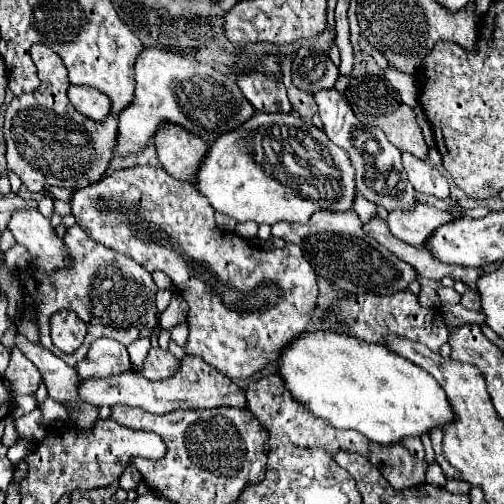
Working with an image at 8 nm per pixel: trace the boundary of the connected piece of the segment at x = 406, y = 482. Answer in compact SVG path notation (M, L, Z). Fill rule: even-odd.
M400 442L390 446L380 446L374 450L376 452L372 454L372 458L378 458L378 462L374 464L382 470L382 476L390 482L392 488L404 490L426 482L424 476L428 462L414 458Z

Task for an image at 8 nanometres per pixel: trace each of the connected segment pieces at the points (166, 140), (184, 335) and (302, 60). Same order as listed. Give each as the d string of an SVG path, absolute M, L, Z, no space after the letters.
M162 124L154 140L164 170L170 172L170 176L178 176L178 180L196 184L196 174L206 158L208 144L174 124Z
M180 324L180 326L174 326L172 330L170 330L170 336L172 336L172 340L178 344L178 346L186 346L186 340L188 340L188 326L186 324Z
M300 48L292 60L292 82L304 92L332 88L340 76L338 68L322 48Z

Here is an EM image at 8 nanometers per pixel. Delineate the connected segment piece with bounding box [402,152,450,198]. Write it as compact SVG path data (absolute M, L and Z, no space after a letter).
M402 152L402 164L404 164L404 170L406 170L412 186L418 188L418 192L432 194L436 198L448 198L448 194L450 194L448 180L436 166L432 168L428 162L424 162L408 152Z

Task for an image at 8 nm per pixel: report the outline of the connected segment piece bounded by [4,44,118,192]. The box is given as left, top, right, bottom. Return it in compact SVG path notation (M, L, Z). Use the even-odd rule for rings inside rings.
M34 44L30 48L30 56L38 68L42 84L34 94L16 96L6 110L4 138L8 148L8 168L30 192L44 192L50 186L78 190L98 182L112 160L112 146L118 134L118 116L108 116L102 122L94 122L76 112L66 96L70 82L62 58L42 44Z

